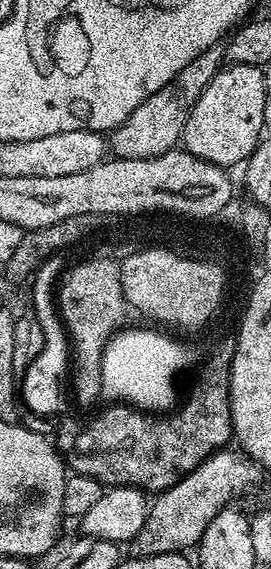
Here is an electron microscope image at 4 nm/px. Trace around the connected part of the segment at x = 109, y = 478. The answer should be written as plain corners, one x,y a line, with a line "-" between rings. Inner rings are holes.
226,348
210,356
186,403
173,412
149,413
127,404
110,404
103,414
87,422
82,418
64,419
58,426
56,449
67,467
73,473
92,476
106,488
135,486
143,492
161,492
188,476
205,458
217,454
232,438
230,362
234,352

